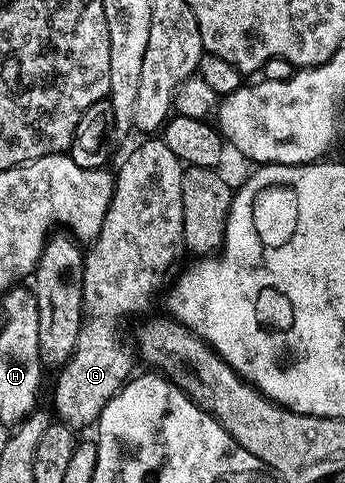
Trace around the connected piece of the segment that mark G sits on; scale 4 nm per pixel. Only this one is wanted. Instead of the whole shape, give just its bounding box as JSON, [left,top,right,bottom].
[53,138,185,430]

